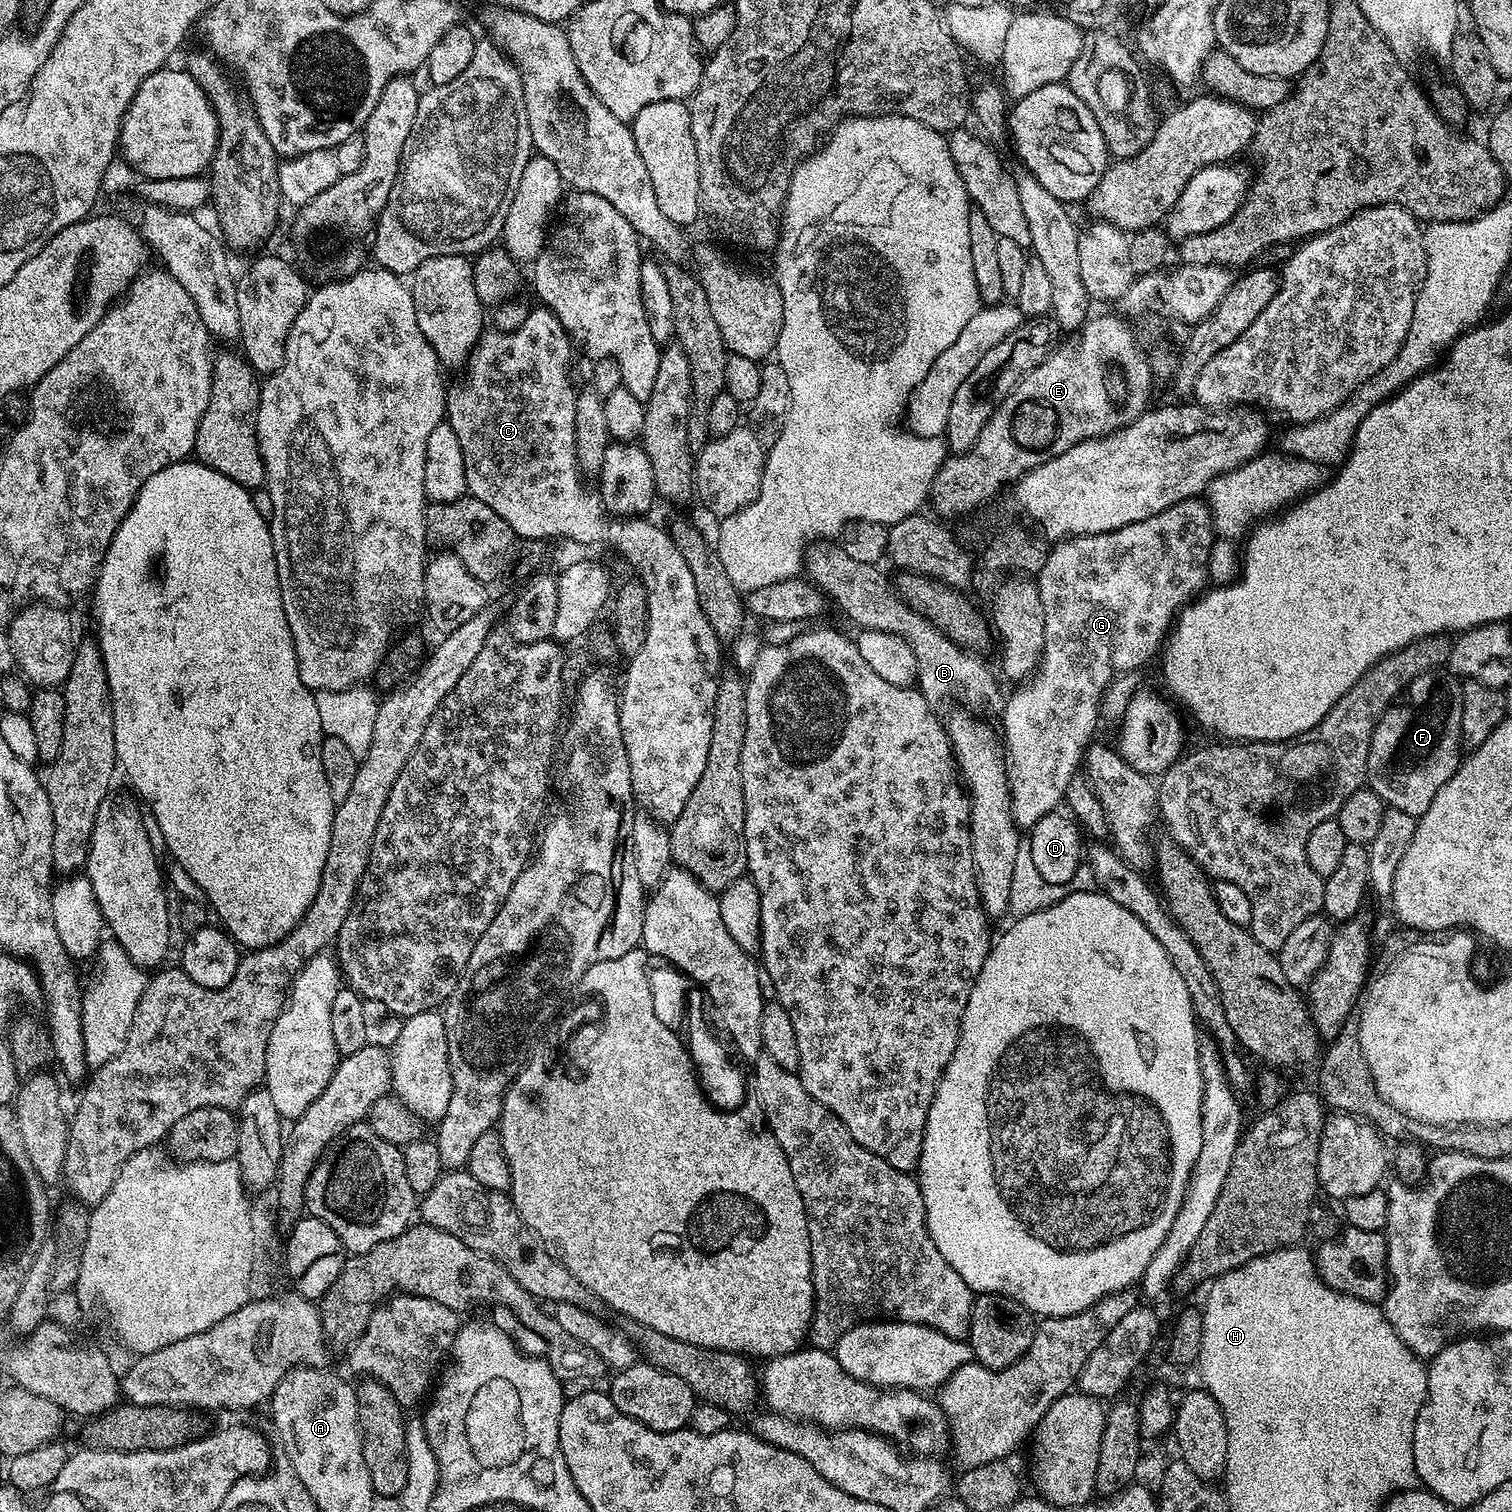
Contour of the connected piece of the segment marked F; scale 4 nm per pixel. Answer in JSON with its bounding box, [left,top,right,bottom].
[1366,670,1464,818]

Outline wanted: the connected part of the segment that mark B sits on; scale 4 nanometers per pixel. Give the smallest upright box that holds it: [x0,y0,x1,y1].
[802,538,988,706]

